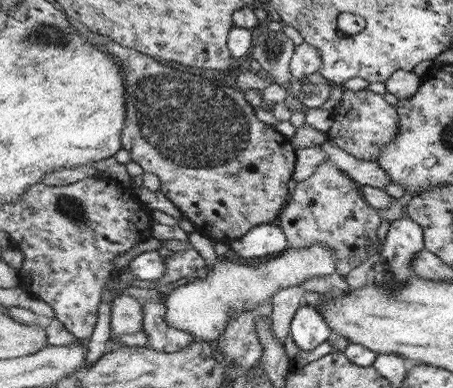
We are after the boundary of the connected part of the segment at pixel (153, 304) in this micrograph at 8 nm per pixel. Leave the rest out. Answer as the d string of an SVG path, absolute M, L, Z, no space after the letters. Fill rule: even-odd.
M143 299L144 330L148 333L147 347L155 351L175 353L197 340L194 335L166 324L166 306L157 299Z

